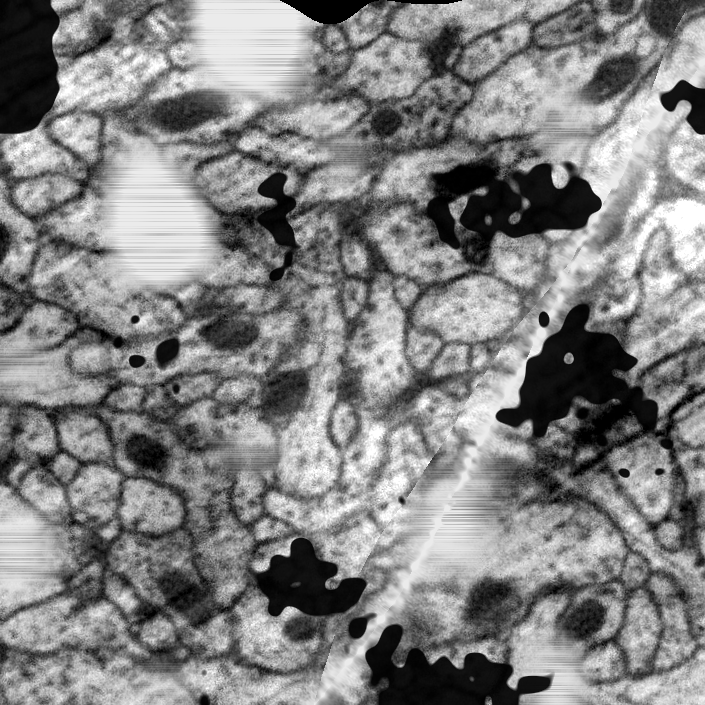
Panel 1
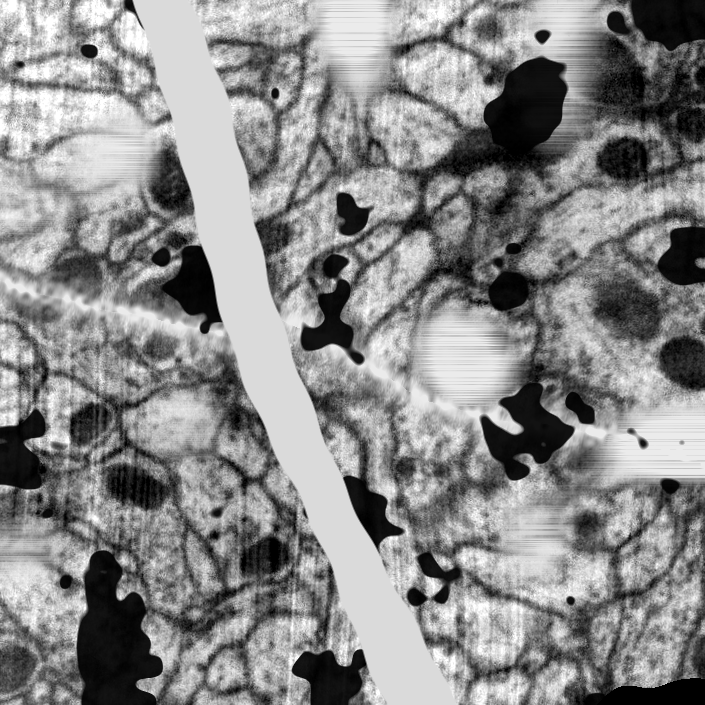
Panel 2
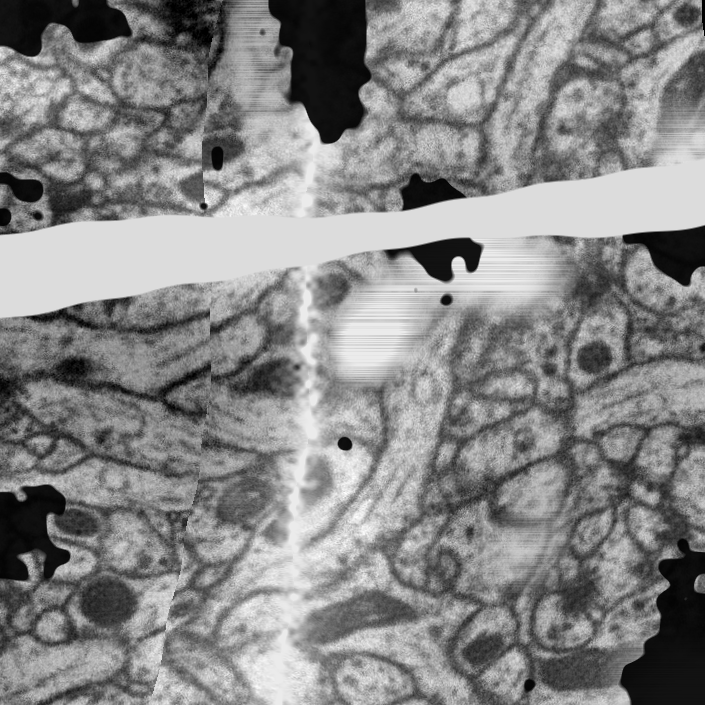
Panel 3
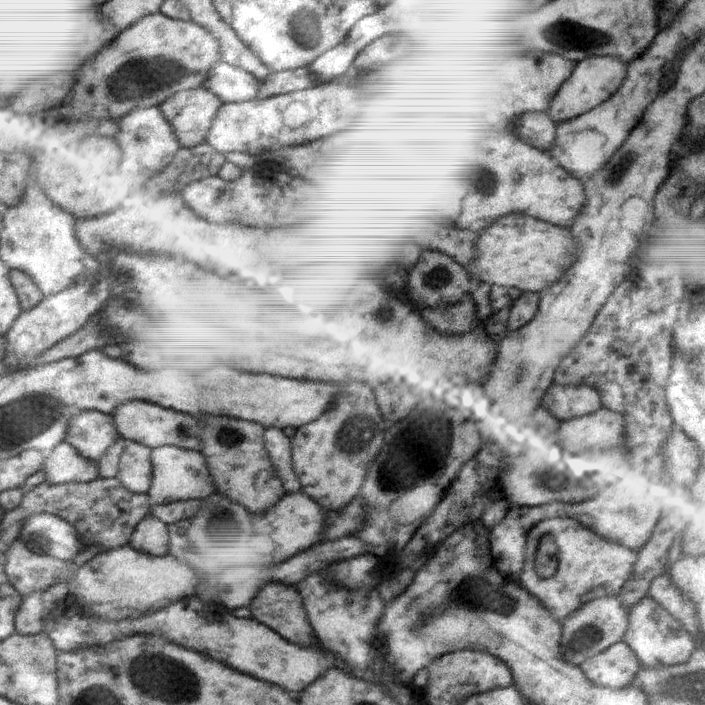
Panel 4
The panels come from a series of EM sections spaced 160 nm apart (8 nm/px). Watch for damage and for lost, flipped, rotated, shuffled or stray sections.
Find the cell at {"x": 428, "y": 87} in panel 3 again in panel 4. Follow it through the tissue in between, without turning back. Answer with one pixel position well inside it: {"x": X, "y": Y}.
{"x": 584, "y": 146}

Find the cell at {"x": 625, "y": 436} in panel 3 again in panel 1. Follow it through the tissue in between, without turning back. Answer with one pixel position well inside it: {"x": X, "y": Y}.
{"x": 646, "y": 468}

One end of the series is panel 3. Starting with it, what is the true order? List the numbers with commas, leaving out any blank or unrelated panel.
3, 4, 1, 2

